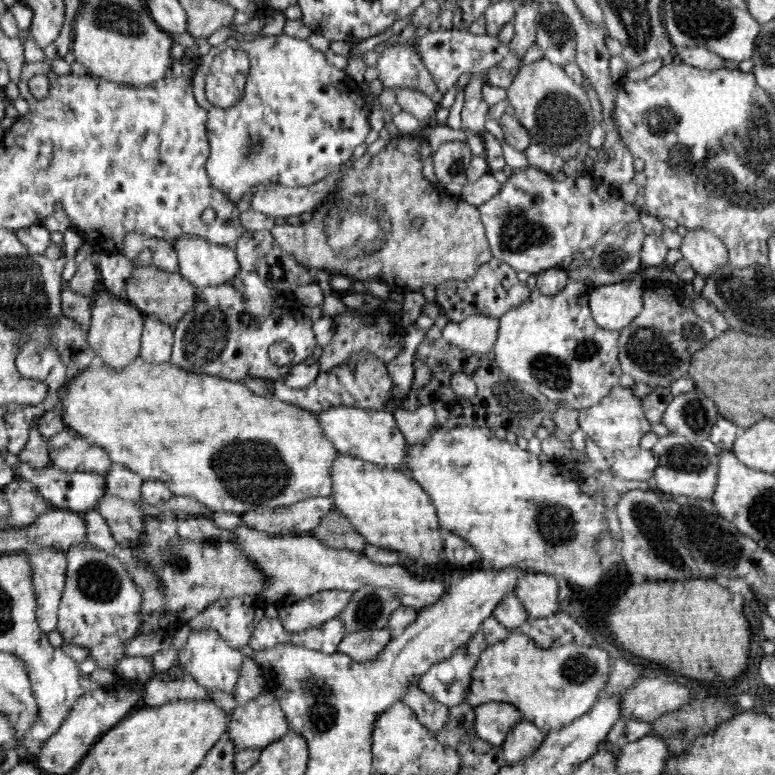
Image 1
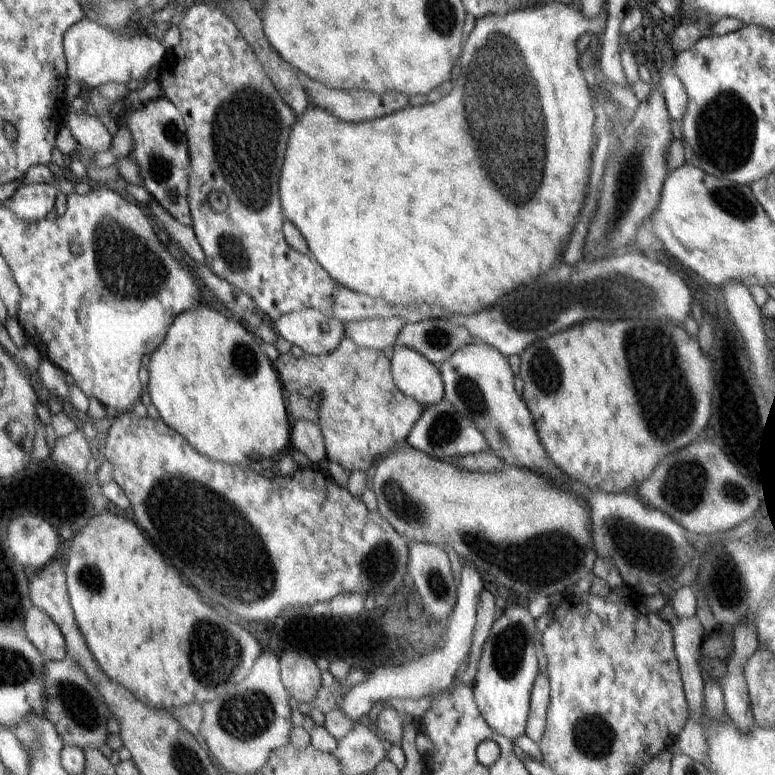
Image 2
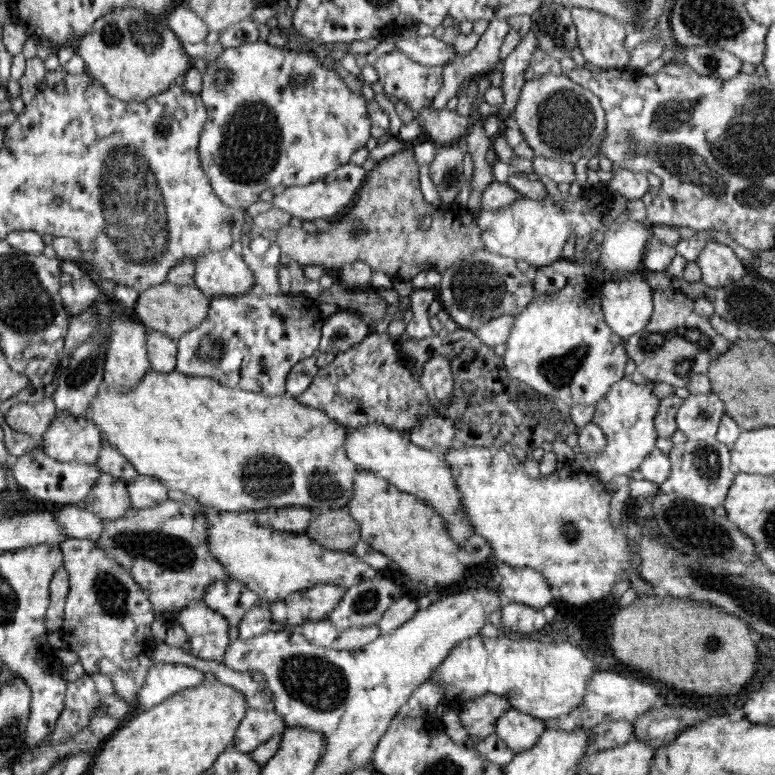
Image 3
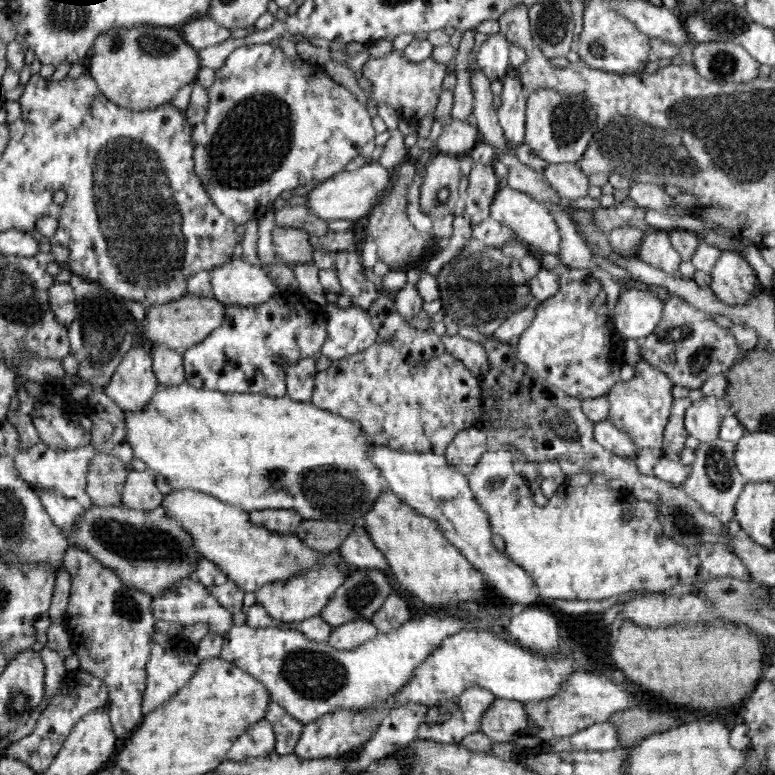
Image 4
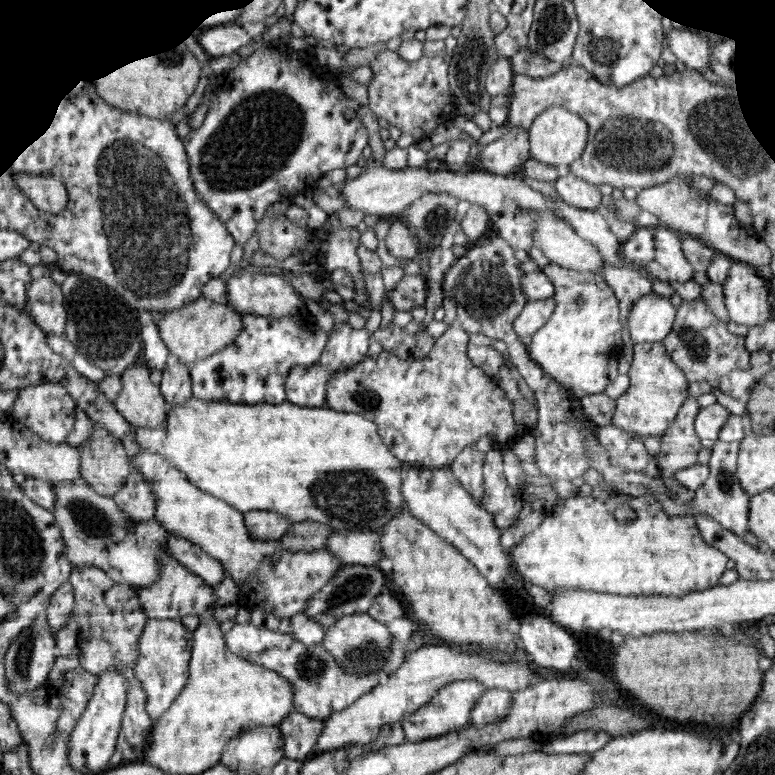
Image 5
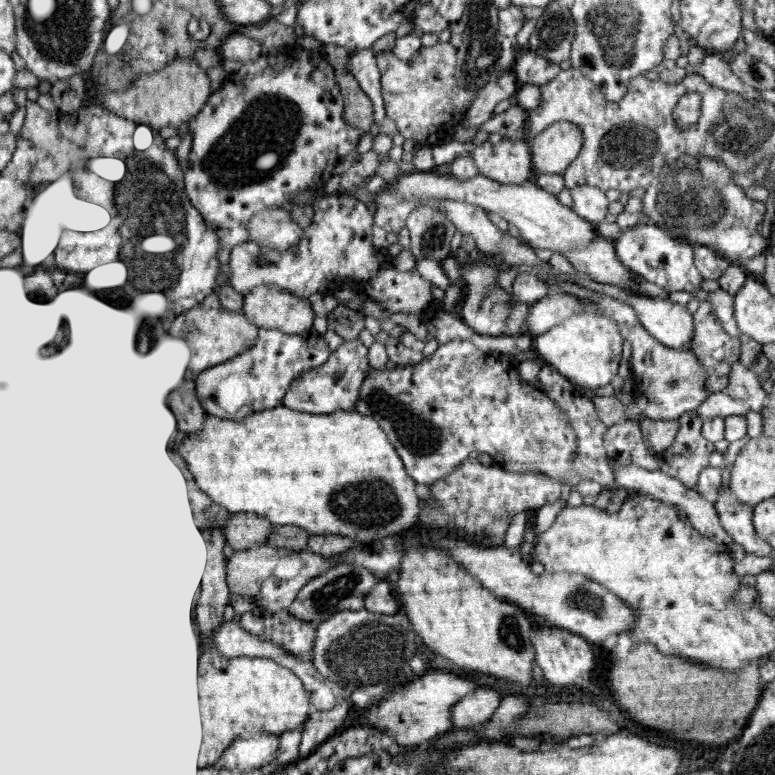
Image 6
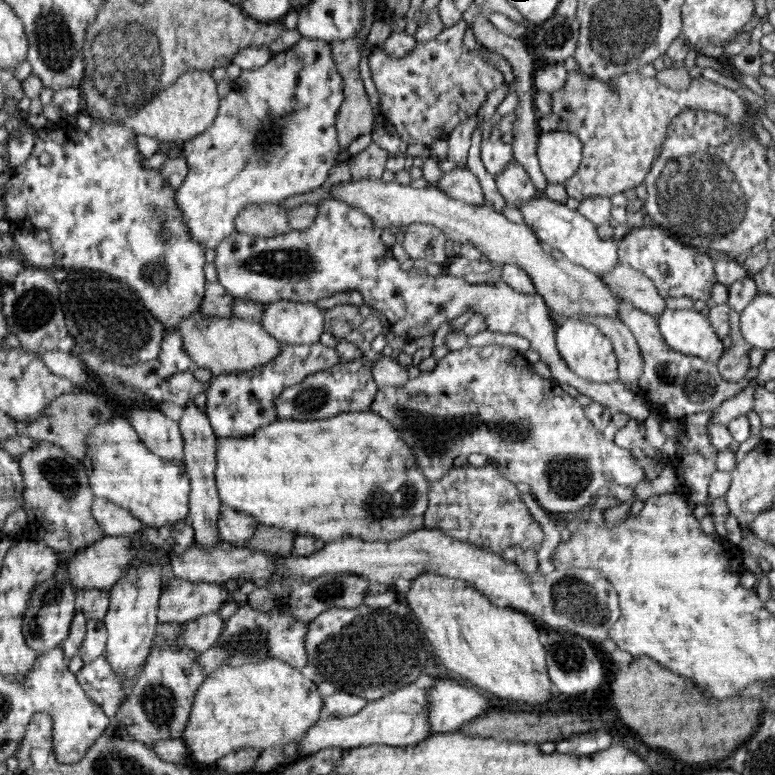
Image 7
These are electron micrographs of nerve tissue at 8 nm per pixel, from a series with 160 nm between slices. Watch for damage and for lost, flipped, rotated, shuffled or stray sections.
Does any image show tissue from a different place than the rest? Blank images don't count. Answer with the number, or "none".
2

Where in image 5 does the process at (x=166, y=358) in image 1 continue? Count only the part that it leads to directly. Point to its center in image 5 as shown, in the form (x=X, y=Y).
(x=176, y=388)

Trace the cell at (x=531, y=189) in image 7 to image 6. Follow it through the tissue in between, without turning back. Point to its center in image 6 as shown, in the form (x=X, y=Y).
(x=511, y=162)

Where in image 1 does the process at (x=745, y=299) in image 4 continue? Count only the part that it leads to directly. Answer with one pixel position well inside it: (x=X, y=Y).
(x=704, y=252)

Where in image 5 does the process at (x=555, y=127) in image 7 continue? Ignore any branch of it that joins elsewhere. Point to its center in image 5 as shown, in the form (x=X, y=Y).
(x=642, y=135)

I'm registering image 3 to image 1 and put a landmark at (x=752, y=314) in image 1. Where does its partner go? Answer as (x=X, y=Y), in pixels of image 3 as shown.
(x=752, y=314)

